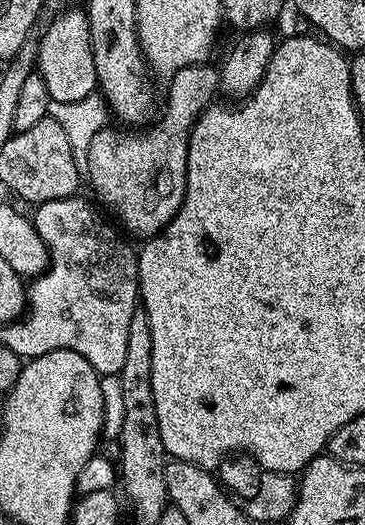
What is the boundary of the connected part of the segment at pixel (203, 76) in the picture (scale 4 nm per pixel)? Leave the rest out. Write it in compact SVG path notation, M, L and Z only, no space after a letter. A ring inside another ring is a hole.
M203 62L197 65L190 65L189 67L179 68L178 71L170 76L169 91L167 93L169 101L165 109L165 113L160 116L157 124L150 126L149 128L140 131L126 131L120 129L121 131L113 130L113 127L108 127L98 132L97 135L93 137L91 145L88 147L87 151L87 166L85 168L86 174L89 173L91 179L91 185L98 197L98 199L115 215L117 216L116 222L128 233L135 234L139 236L139 239L146 239L148 237L154 237L161 230L163 230L168 223L171 222L173 215L177 213L180 209L180 205L184 199L184 189L187 186L187 161L188 161L188 139L191 136L192 128L195 126L196 119L204 112L204 110L214 102L215 93L218 94L219 88L219 69L216 66L211 66L211 63ZM167 172L167 179L169 182L166 183L165 188L159 188L157 183L163 173Z

